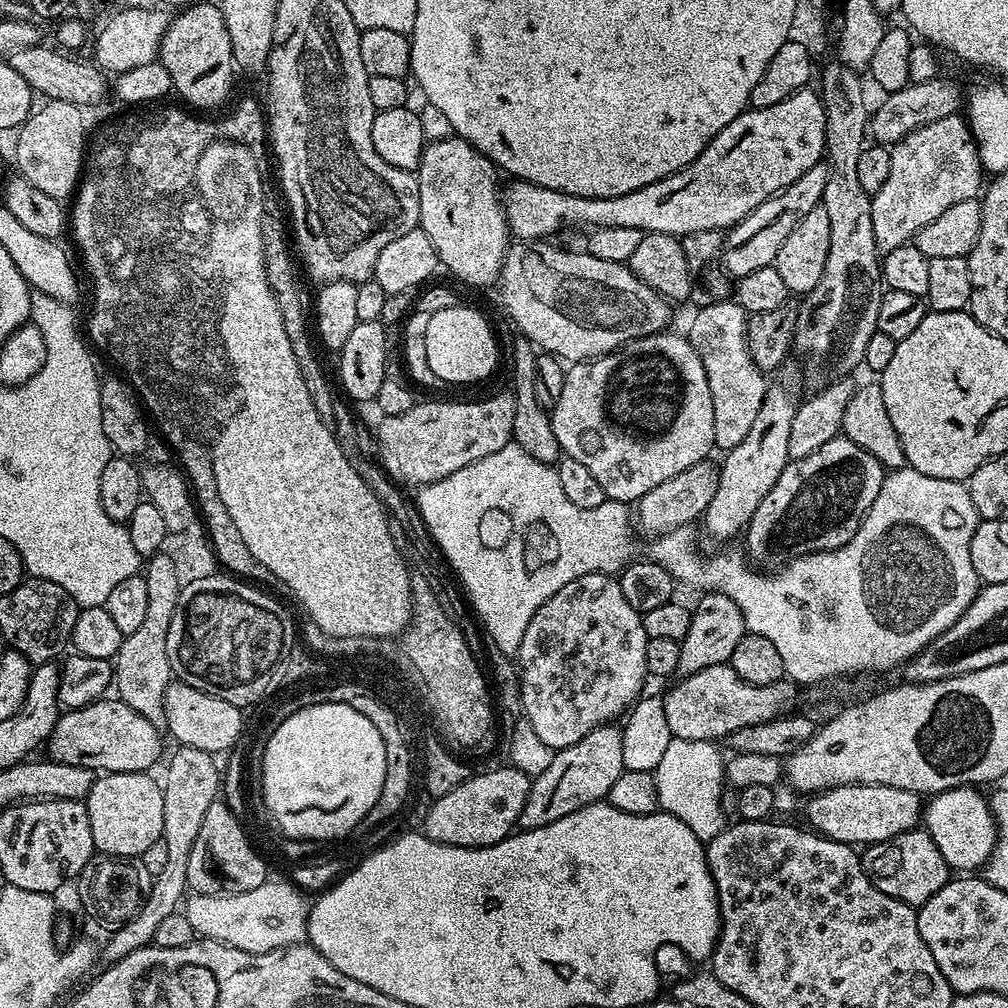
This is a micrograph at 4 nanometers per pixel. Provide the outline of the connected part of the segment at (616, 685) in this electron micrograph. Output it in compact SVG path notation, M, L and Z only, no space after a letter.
M606 572L582 574L582 578L566 582L558 594L542 602L534 618L530 618L530 626L526 626L526 635L518 653L523 715L530 726L534 726L538 738L554 750L569 748L574 746L574 742L586 738L586 734L600 724L623 717L640 699L645 691L644 680L649 679L646 670L647 641L643 615L626 602L615 575Z

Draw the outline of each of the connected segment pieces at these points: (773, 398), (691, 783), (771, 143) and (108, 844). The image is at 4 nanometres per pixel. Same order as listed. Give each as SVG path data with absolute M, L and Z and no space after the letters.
M783 363L768 380L768 389L762 398L762 407L754 418L746 438L738 442L738 446L727 449L724 465L718 468L717 489L711 499L709 508L705 510L702 523L712 540L728 540L747 529L754 510L758 510L762 498L770 494L774 482L778 482L782 470L786 470L790 454L790 426L802 403L802 393L806 390L803 375Z
M673 737L653 773L655 786L658 787L660 808L686 823L705 844L716 838L726 827L722 790L726 760L717 748L719 747L713 741Z
M811 87L799 88L790 98L782 98L774 106L765 108L749 107L726 130L722 130L708 143L706 150L694 158L682 170L662 178L658 182L650 182L650 186L642 186L642 190L634 190L630 194L622 194L618 198L578 198L574 194L562 194L558 190L546 190L537 184L525 180L513 179L512 185L502 192L504 213L508 219L508 231L517 241L540 242L552 238L555 232L563 228L572 228L575 224L585 224L585 229L602 226L634 226L634 230L645 233L661 232L679 238L689 236L698 230L714 230L719 232L733 228L746 214L758 210L766 198L781 192L786 186L798 182L810 166L821 163L825 159L824 139L826 138L826 114L824 101L819 91Z
M106 772L93 779L86 807L97 853L139 858L154 842L161 840L164 794L161 785L150 777L148 772Z

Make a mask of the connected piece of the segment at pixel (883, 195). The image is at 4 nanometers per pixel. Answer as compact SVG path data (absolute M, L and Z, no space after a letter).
M963 115L938 118L938 122L930 122L902 138L897 144L891 145L890 178L872 196L872 217L874 218L874 238L881 253L888 253L898 246L909 243L922 226L934 222L950 206L957 202L975 200L981 195L982 169L980 167L980 150L973 136L971 127Z

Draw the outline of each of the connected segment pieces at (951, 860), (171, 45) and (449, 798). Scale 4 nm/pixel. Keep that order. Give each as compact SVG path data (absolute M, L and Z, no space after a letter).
M975 787L951 788L945 792L935 793L932 800L923 805L922 824L934 838L934 846L942 850L949 869L960 874L972 874L983 869L996 845L996 819L992 816L992 805L983 796L983 791Z
M193 2L189 8L177 11L168 21L168 28L160 43L158 63L166 66L172 79L175 95L180 95L188 105L196 108L216 108L232 92L232 47L230 46L230 30L226 30L226 18L222 14L219 3L200 4Z
M511 766L476 772L449 793L435 797L429 803L428 813L422 821L423 835L434 842L463 848L485 848L502 842L519 825L532 782L533 777Z

